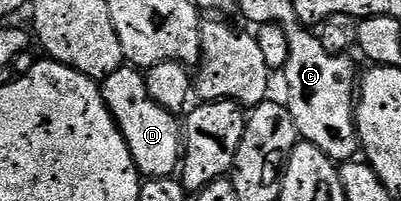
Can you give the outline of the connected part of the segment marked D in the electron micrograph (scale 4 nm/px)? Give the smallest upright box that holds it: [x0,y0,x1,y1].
[100,67,182,179]

